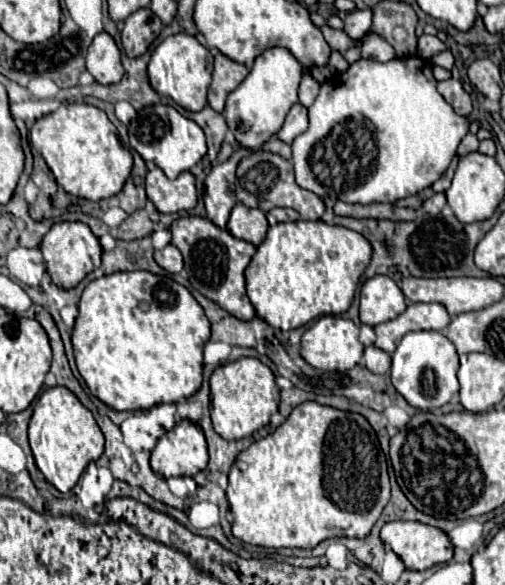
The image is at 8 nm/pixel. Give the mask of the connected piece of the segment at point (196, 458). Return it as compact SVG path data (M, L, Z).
M182 420L166 432L152 452L150 466L164 478L196 476L208 464L208 448L202 428L190 420Z

